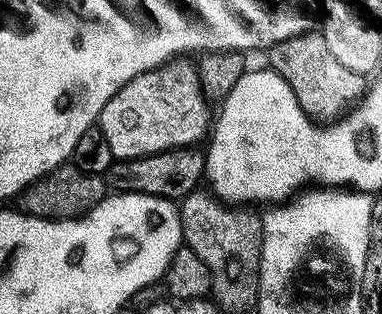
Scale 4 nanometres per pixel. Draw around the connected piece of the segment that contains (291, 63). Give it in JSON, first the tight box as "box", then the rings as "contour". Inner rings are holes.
{"box":[265,29,365,121],"contour":[[[308,29],[302,35],[289,37],[267,48],[265,58],[266,66],[276,71],[285,85],[289,85],[291,96],[298,101],[303,112],[316,121],[330,121],[344,114],[363,97],[365,77],[340,65],[329,53],[325,37],[318,30]]]}

